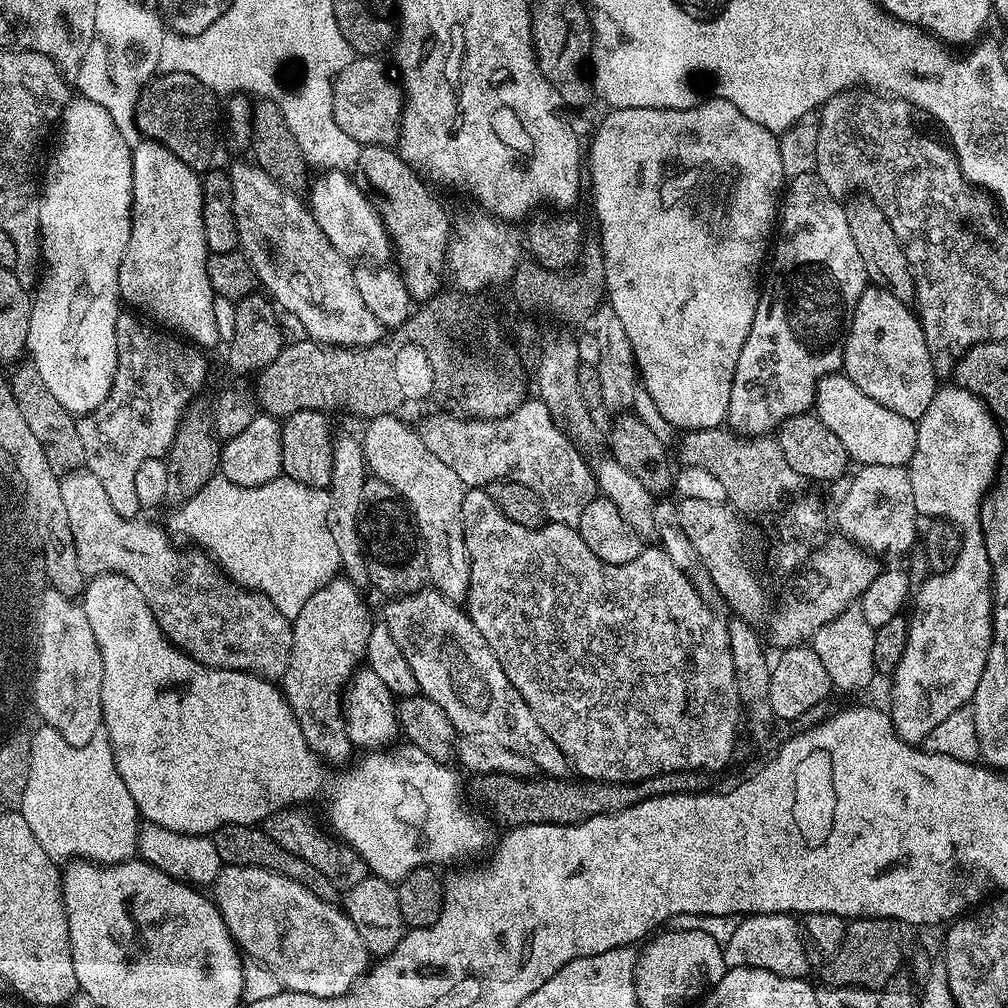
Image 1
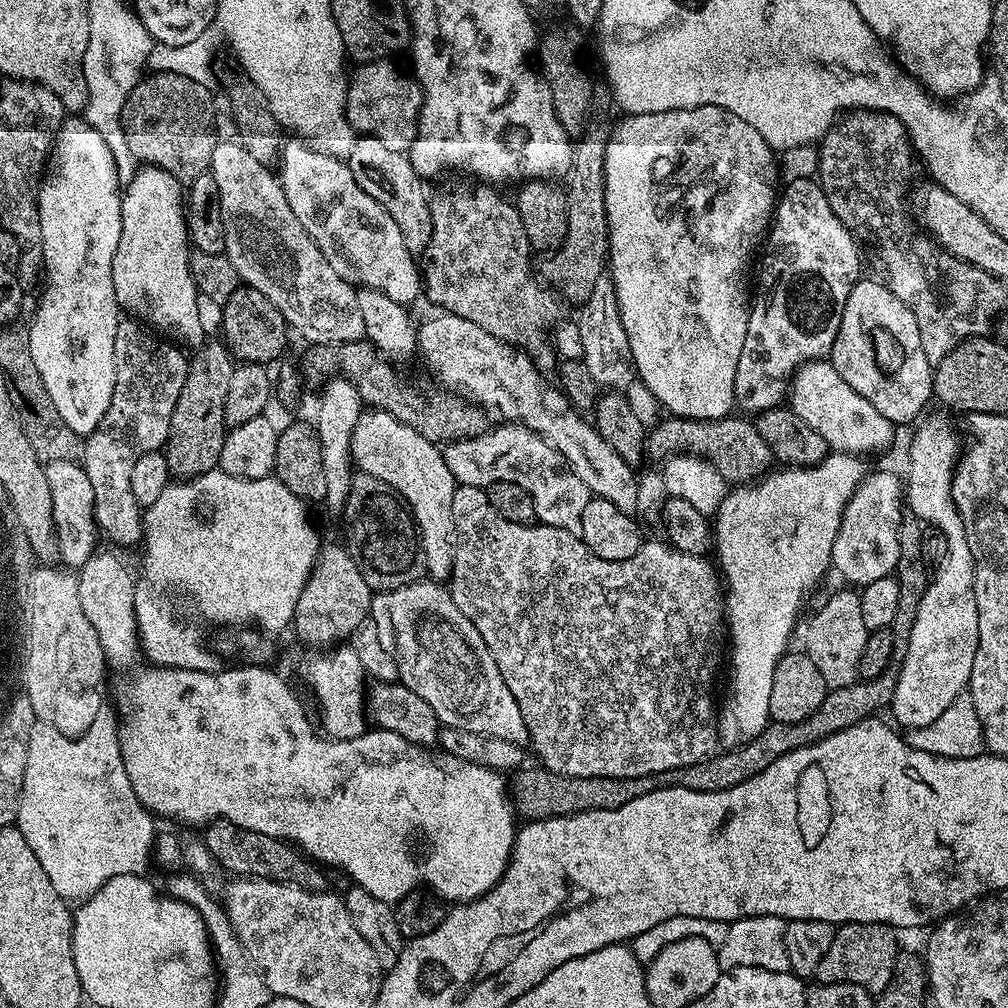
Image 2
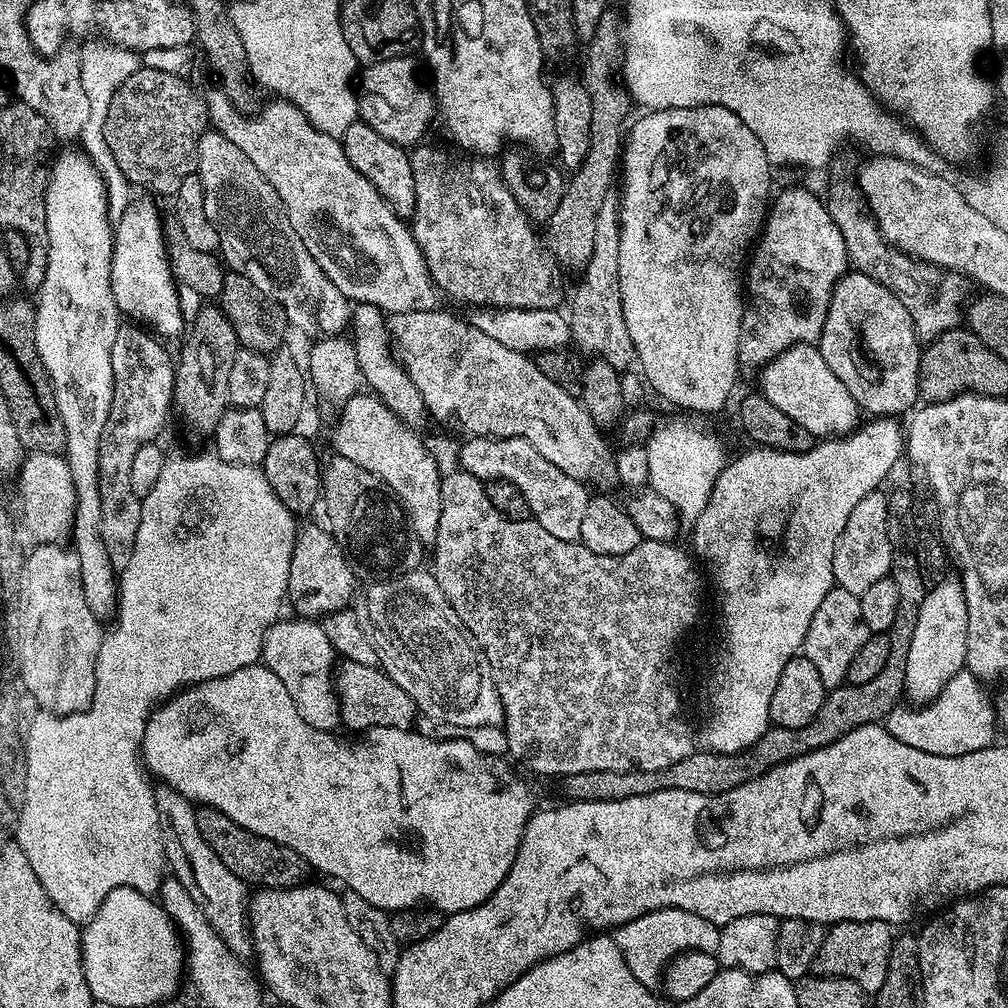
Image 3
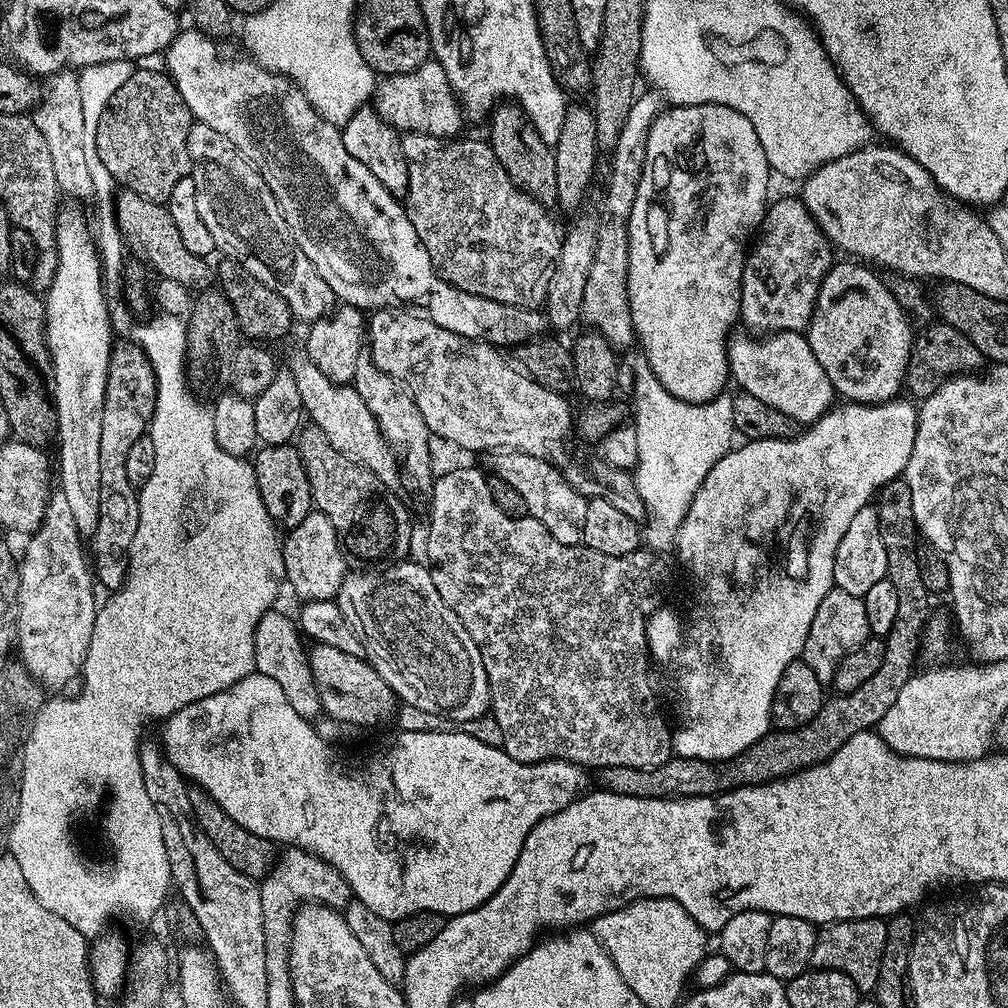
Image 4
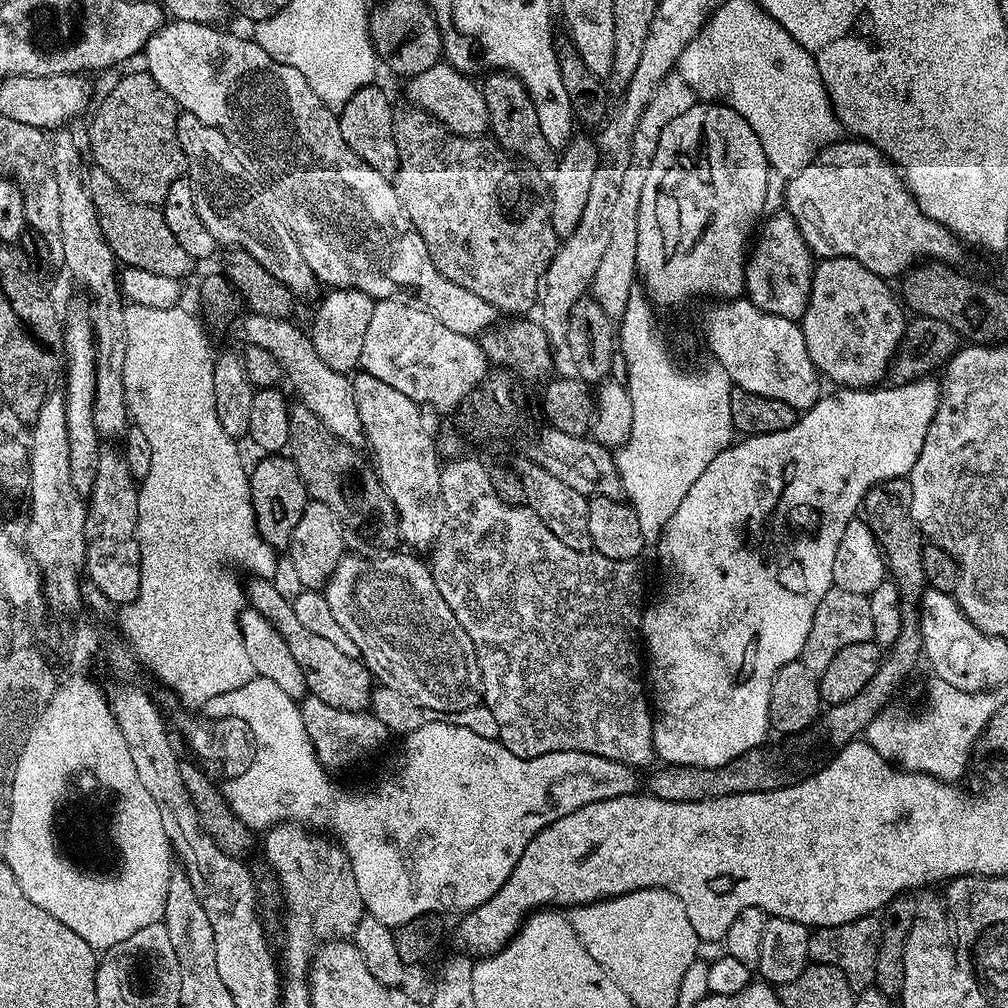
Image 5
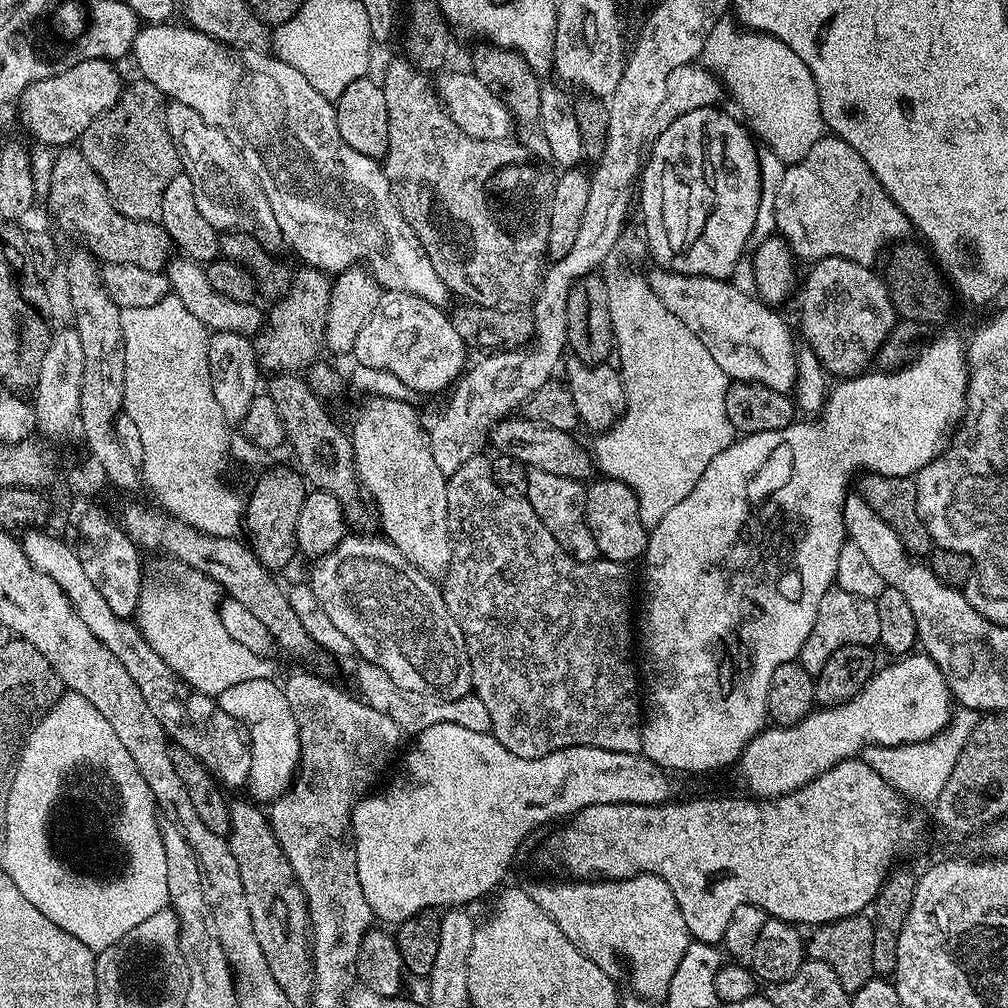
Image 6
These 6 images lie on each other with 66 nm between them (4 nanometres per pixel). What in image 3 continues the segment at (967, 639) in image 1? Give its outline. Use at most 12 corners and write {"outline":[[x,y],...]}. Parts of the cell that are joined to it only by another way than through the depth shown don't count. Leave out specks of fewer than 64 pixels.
{"outline":[[959,579],[931,585],[914,626],[904,691],[927,702],[965,671]]}

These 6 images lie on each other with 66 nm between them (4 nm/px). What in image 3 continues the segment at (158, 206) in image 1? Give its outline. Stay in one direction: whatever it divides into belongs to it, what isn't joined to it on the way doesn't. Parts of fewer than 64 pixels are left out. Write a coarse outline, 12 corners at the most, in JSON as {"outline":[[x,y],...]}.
{"outline":[[157,201],[114,224],[121,317],[157,337],[185,331]]}

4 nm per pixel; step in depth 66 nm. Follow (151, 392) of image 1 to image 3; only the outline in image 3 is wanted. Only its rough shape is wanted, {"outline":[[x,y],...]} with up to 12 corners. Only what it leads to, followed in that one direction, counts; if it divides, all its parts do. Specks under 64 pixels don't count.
{"outline":[[121,323],[100,439],[100,536],[123,569],[141,522],[138,448],[173,409],[174,360]]}

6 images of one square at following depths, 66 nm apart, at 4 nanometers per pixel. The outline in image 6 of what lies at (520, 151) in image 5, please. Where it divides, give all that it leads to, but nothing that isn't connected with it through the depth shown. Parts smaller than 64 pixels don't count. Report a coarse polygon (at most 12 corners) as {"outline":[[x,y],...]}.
{"outline":[[480,42],[470,71],[507,106],[518,140],[551,161],[541,77],[512,49]]}

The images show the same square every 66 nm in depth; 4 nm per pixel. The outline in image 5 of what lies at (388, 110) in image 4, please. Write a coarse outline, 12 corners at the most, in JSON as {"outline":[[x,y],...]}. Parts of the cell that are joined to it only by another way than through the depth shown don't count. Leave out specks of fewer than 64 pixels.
{"outline":[[441,62],[408,84],[409,105],[449,132],[489,131],[479,83]]}

